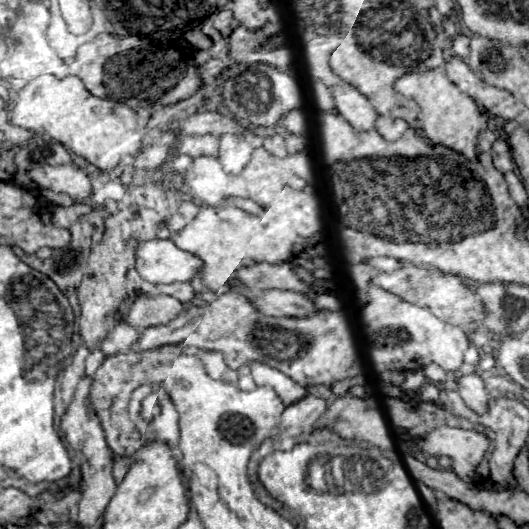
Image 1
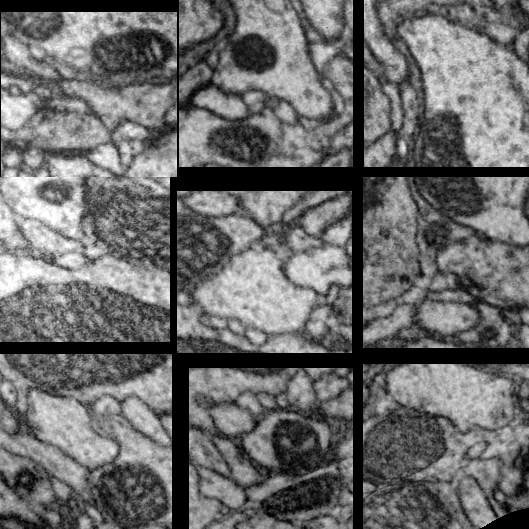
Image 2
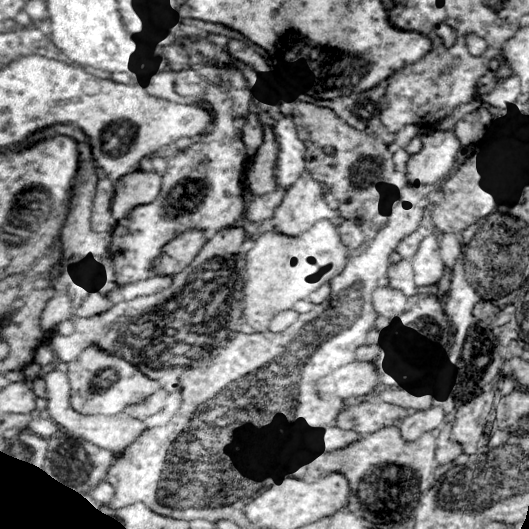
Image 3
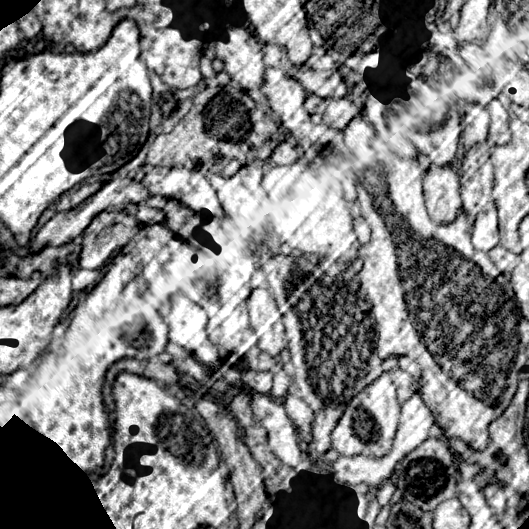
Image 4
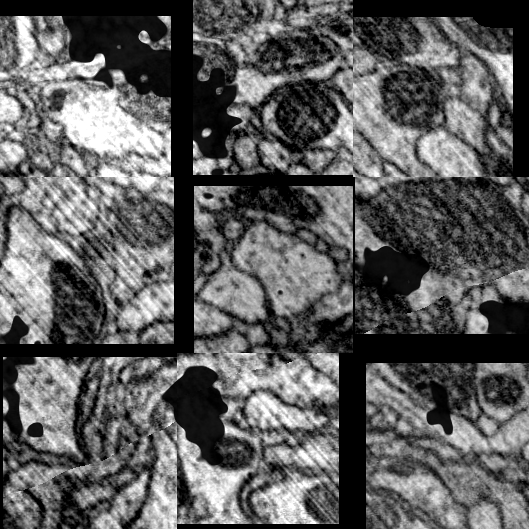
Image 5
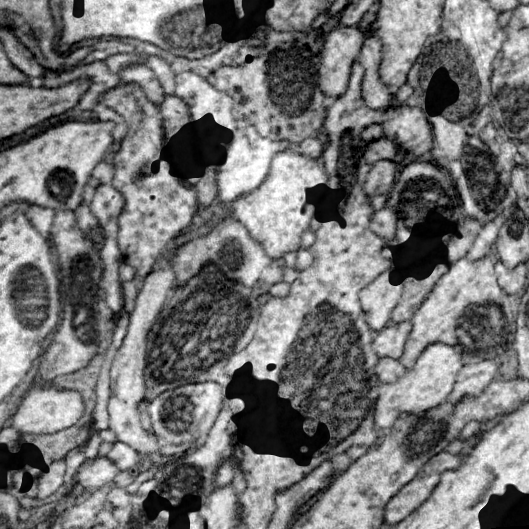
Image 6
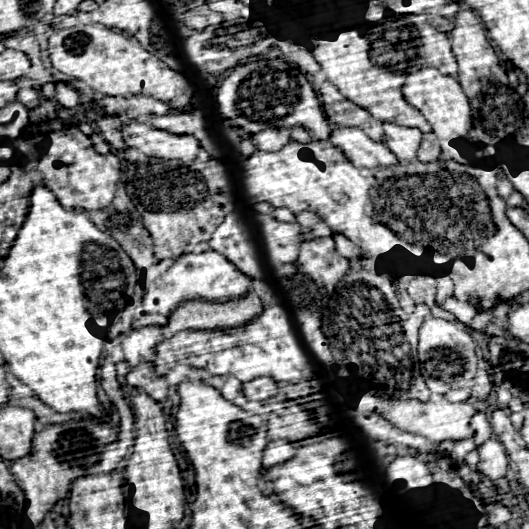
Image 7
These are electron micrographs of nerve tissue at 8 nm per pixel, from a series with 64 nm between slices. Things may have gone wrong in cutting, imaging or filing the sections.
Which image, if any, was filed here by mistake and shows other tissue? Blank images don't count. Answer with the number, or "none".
none

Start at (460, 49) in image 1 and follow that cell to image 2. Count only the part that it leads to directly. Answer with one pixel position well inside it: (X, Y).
(59, 488)

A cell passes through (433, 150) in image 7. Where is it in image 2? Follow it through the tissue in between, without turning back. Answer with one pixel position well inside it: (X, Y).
(105, 404)

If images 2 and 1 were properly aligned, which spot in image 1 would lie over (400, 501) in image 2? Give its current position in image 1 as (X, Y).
(159, 17)

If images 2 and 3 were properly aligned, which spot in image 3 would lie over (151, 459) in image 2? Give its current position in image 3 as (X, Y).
(368, 457)

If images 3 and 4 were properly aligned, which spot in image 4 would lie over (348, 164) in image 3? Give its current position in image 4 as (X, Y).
(215, 132)

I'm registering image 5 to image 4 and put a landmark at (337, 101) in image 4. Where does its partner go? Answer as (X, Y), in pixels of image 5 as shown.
(237, 142)

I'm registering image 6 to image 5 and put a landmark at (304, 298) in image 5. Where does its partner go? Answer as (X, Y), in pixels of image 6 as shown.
(254, 227)

